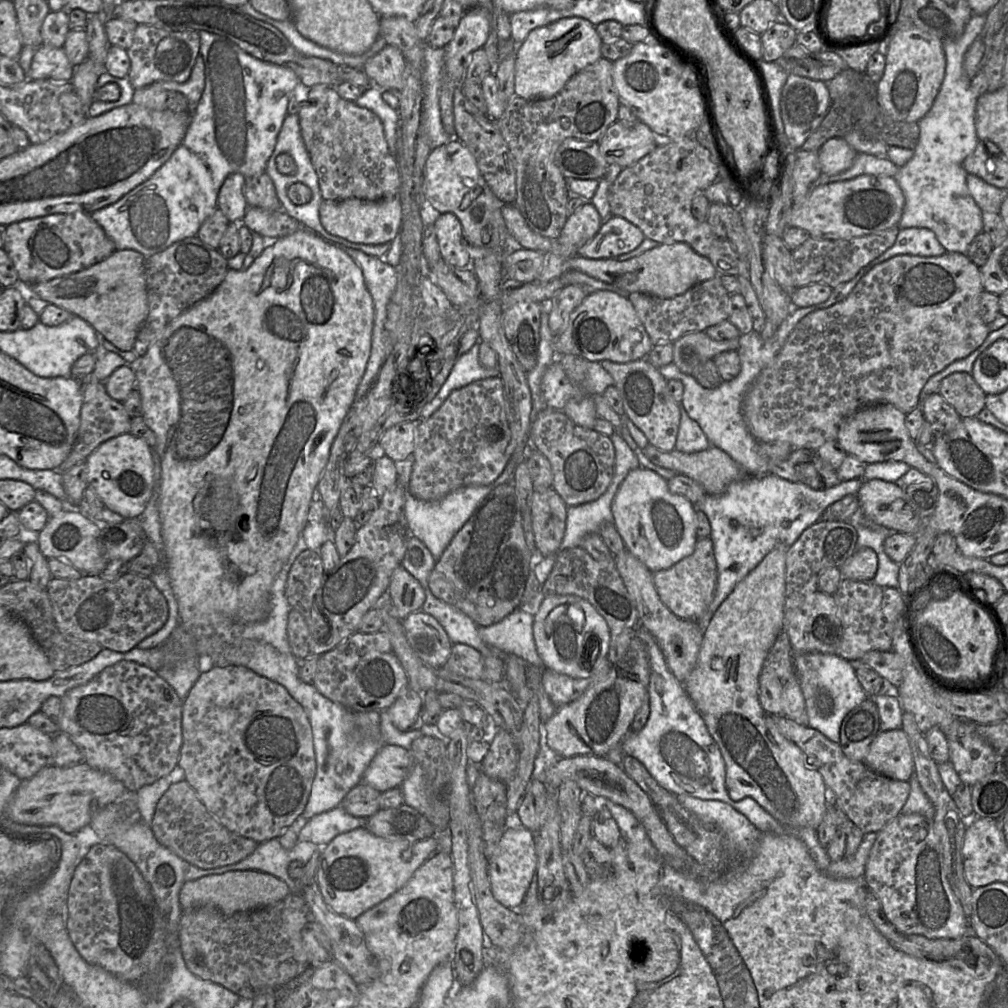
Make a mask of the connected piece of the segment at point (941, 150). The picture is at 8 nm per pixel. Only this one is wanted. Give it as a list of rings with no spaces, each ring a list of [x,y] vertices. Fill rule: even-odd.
[[[973,14],[960,38],[943,40],[943,50],[946,57],[943,82],[932,107],[918,121],[920,135],[913,157],[900,168],[898,175],[894,176],[905,197],[905,206],[899,221],[900,228],[918,227],[931,230],[949,253],[966,254],[973,239],[983,232],[983,211],[969,192],[966,181],[968,173],[963,167],[963,161],[973,153],[979,142],[976,133],[976,103],[978,98],[971,89],[971,80],[964,74],[963,59],[970,45],[981,34],[985,22],[986,14]]]

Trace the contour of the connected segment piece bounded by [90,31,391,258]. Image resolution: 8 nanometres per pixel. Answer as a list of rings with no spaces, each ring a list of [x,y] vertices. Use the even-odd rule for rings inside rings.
[[[199,31],[198,33],[200,56],[205,64],[205,88],[201,100],[192,107],[192,116],[183,141],[149,179],[136,186],[115,203],[90,214],[107,236],[114,241],[116,250],[136,250],[148,258],[178,241],[197,236],[200,227],[217,209],[220,188],[230,174],[241,173],[245,177],[253,177],[267,172],[275,186],[281,208],[290,217],[324,239],[363,251],[371,256],[384,258],[391,243],[368,245],[350,242],[330,234],[321,224],[320,206],[323,197],[318,175],[301,135],[299,117],[297,114],[288,114],[287,111],[293,91],[300,82],[296,73],[288,67],[256,59],[223,36],[208,31]],[[281,153],[288,154],[294,160],[296,171],[293,174],[283,174],[278,171],[276,157]],[[295,183],[305,184],[311,190],[312,196],[307,203],[296,205],[289,198],[288,189]]]

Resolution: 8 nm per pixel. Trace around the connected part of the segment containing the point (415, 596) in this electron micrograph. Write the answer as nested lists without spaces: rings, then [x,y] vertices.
[[[402,565],[393,572],[388,593],[395,607],[396,616],[401,620],[420,611],[425,601],[423,587]]]

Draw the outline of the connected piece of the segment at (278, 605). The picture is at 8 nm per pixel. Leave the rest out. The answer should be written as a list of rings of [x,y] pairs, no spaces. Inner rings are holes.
[[[284,567],[277,575],[271,588],[270,613],[268,617],[262,622],[251,624],[247,628],[245,628],[242,633],[242,638],[259,640],[270,644],[281,653],[290,654],[292,652],[288,641],[287,623],[288,615],[292,607],[288,603],[285,596],[285,579],[286,575]]]

